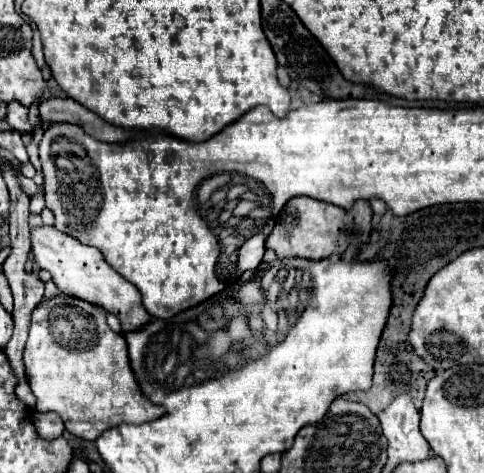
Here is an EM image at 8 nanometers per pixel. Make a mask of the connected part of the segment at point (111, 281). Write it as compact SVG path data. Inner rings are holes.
M46 225L32 227L30 241L32 241L34 261L38 263L38 267L46 269L52 275L52 281L64 295L74 295L78 299L100 305L106 311L118 315L118 319L122 323L122 331L134 331L134 329L146 325L148 319L152 319L142 305L140 291L132 283L122 279L106 263L104 255L96 247L78 243L78 239L58 231L56 227L46 227Z

